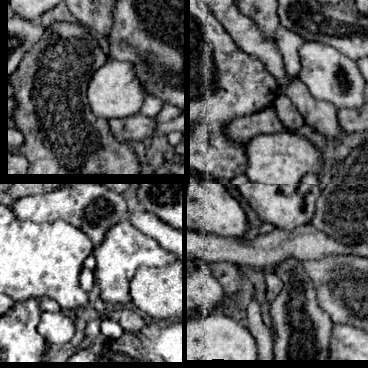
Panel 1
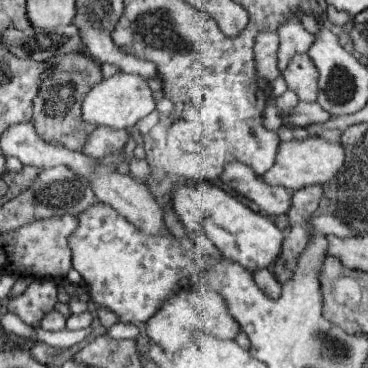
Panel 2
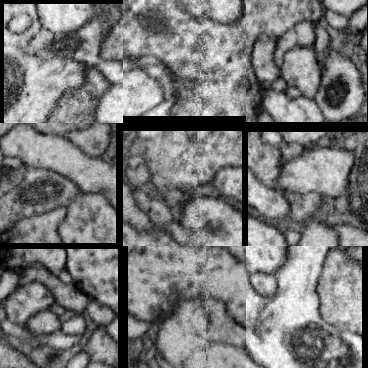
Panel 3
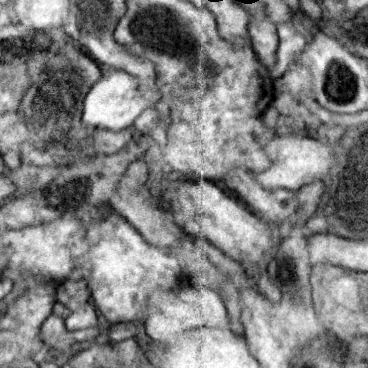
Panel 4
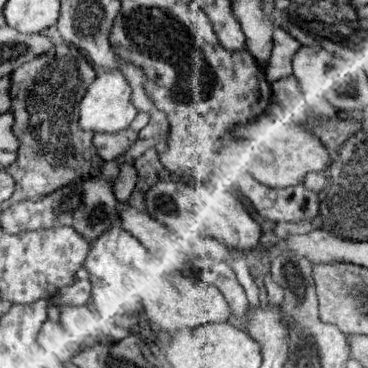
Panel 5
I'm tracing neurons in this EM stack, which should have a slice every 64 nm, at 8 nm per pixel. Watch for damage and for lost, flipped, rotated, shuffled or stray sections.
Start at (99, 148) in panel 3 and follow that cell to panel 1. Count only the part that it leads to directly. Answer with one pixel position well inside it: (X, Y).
(138, 128)

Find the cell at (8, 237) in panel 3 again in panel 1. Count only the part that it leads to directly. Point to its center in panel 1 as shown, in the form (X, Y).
(24, 260)

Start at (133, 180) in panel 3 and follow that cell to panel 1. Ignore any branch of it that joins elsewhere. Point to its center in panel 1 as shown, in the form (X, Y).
(64, 142)

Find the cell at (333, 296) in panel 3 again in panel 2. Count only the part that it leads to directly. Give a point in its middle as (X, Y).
(355, 301)

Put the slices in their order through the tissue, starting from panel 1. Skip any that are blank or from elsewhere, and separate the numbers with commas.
1, 5, 4, 2, 3

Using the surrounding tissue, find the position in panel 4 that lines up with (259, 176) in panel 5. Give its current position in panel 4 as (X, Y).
(256, 180)

